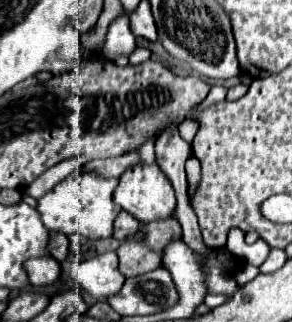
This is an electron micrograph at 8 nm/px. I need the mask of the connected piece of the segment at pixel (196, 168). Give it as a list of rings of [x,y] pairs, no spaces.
[[[194,154],[186,162],[186,174],[188,174],[188,184],[190,184],[190,196],[192,196],[194,194],[194,188],[197,188],[201,176],[200,162],[198,162]]]

